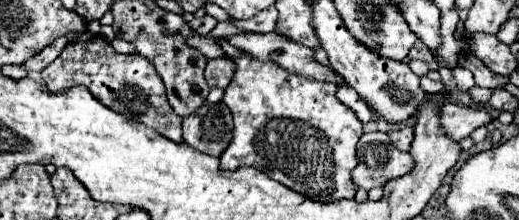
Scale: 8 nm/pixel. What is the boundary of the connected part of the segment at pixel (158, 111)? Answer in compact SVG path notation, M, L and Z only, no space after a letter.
M97 37L95 41L79 41L67 45L63 53L41 75L47 83L47 89L53 93L75 85L85 85L95 99L99 99L105 107L113 109L115 113L141 121L175 143L183 141L181 117L175 115L173 109L169 107L163 81L161 77L157 77L155 67L137 53L133 55L115 53L113 47L103 37Z

